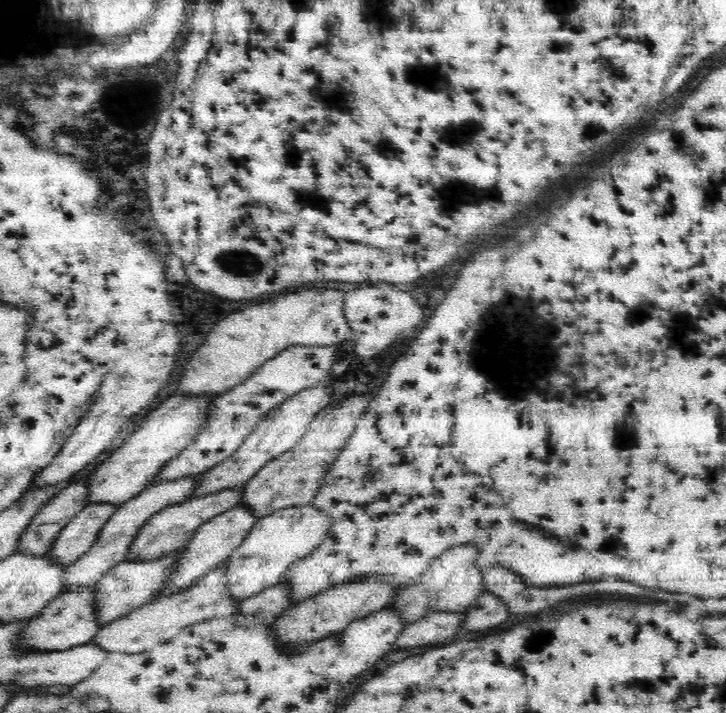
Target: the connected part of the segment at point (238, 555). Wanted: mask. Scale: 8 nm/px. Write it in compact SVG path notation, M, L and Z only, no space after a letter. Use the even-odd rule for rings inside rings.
M312 504L283 508L264 515L224 563L226 593L242 600L278 584L292 564L306 558L322 544L330 526L332 517Z

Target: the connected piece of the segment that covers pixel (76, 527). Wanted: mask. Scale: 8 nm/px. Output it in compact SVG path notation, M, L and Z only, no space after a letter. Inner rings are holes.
M110 503L87 504L58 533L46 555L62 567L76 562L96 542L97 535L116 512L117 506Z

